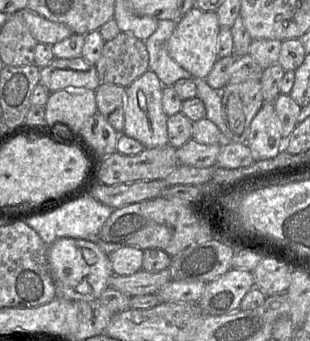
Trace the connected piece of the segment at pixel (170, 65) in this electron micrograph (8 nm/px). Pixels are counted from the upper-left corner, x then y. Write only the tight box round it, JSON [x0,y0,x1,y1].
[144,20,191,87]

